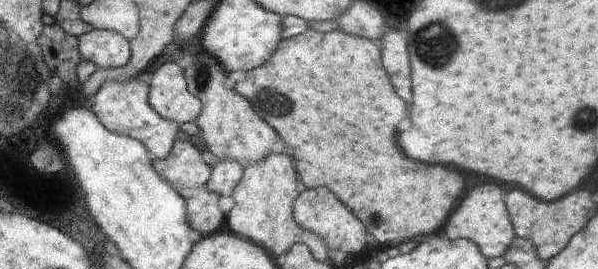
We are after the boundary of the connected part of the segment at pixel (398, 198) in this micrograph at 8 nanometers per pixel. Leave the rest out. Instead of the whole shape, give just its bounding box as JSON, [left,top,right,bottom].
[235,28,463,247]

